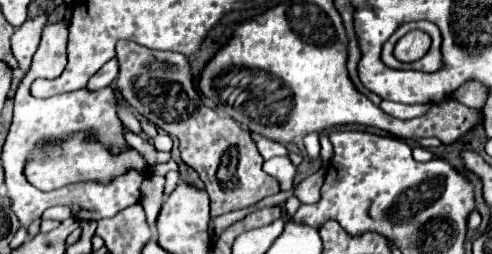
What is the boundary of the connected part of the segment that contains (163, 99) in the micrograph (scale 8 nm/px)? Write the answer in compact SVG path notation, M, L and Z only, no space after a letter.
M120 40L116 54L120 64L118 92L152 124L180 140L182 160L198 172L210 196L210 218L256 206L266 196L280 192L280 182L262 170L264 158L250 138L250 132L244 132L232 118L220 118L198 100L198 92L192 86L190 64L184 54L148 50L130 40Z

